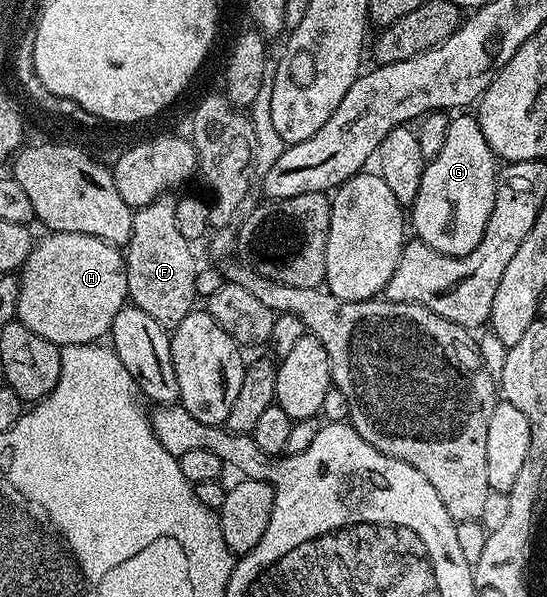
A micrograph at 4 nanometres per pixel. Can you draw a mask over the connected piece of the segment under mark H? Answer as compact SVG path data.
M77 232L44 235L32 245L17 274L17 321L60 348L106 339L113 316L128 301L124 251L97 236Z

